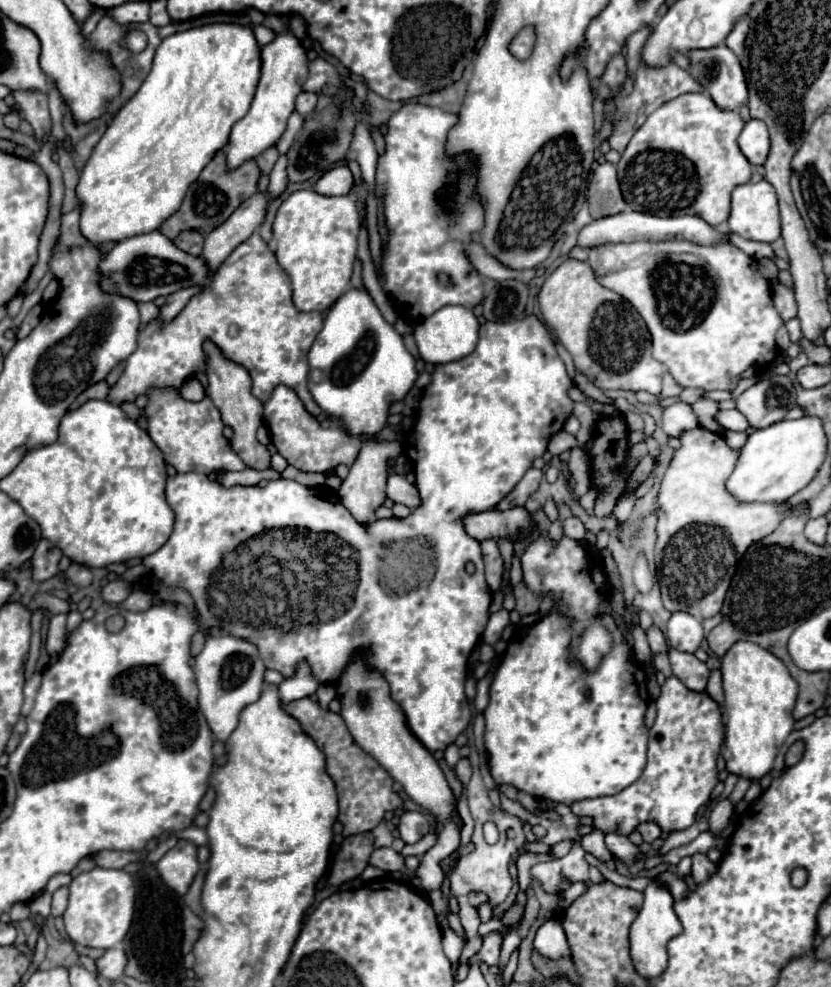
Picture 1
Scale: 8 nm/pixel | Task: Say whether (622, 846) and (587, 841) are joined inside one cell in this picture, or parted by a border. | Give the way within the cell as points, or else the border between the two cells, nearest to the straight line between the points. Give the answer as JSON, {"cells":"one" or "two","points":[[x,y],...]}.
{"cells":"two","points":[[605,834],[606,847],[610,850],[610,853],[612,853],[612,855],[616,859]]}

